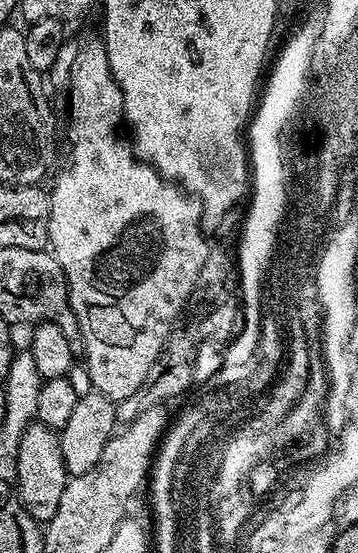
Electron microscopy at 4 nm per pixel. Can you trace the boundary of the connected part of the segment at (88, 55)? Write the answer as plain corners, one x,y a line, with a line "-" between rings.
100,34
77,35
66,38
64,45
59,51
59,57
55,61
51,72
52,78
57,78
61,87
69,90
69,103
73,106
73,116
69,119
69,156
53,183
53,191
48,192
49,197
49,247
53,256
63,265
65,280
69,286
69,300
71,309
77,318
77,324
81,330
81,346
83,356
85,355
85,371
89,374
88,386
98,391
108,399
120,401
131,397
147,381
147,375
151,367
161,355
165,348
165,342
173,331
173,325
180,318
185,304
188,303
195,285
199,281
199,269
203,269
210,262
209,248
210,240
207,241
206,232
201,230
201,204
189,194
182,191
175,183
164,179
149,163
144,163
137,158
132,146
123,138
122,123
125,110
123,109
123,95
119,85
114,81
109,71
109,62
105,52
105,41

